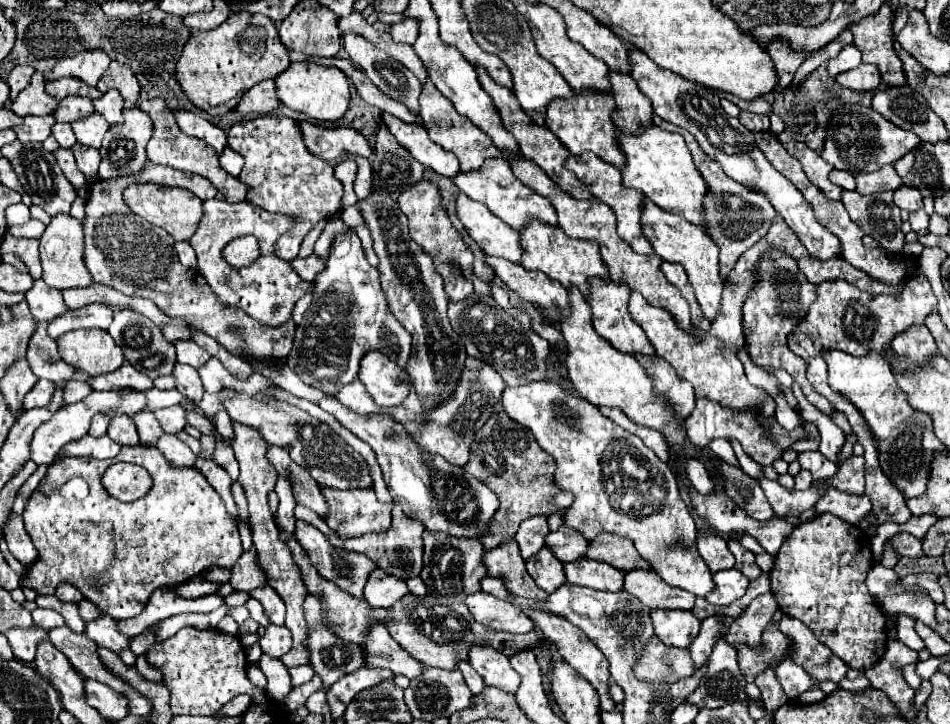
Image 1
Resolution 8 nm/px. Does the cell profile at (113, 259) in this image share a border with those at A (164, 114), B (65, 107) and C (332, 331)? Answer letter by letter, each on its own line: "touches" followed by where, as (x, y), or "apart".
A: touches (186, 172)
B: apart
C: touches (292, 342)

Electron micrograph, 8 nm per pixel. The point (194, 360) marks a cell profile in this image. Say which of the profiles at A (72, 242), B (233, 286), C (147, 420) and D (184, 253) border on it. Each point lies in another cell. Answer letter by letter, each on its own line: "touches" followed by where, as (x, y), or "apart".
A: apart
B: apart
C: apart
D: apart

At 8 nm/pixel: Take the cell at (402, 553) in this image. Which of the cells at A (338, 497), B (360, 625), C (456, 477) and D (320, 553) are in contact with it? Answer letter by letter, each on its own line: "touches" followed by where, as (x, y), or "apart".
A: touches (391, 521)
B: apart
C: touches (409, 516)
D: touches (361, 553)

